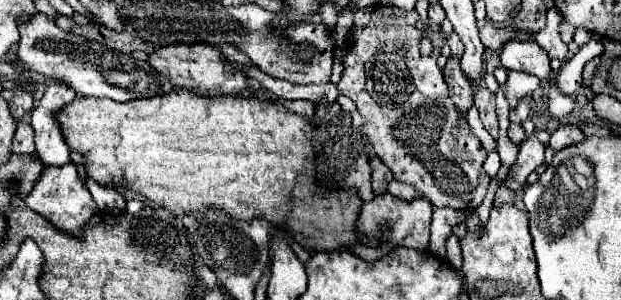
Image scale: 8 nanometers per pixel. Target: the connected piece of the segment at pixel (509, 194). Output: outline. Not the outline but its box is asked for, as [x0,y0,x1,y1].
[493,181,515,207]

